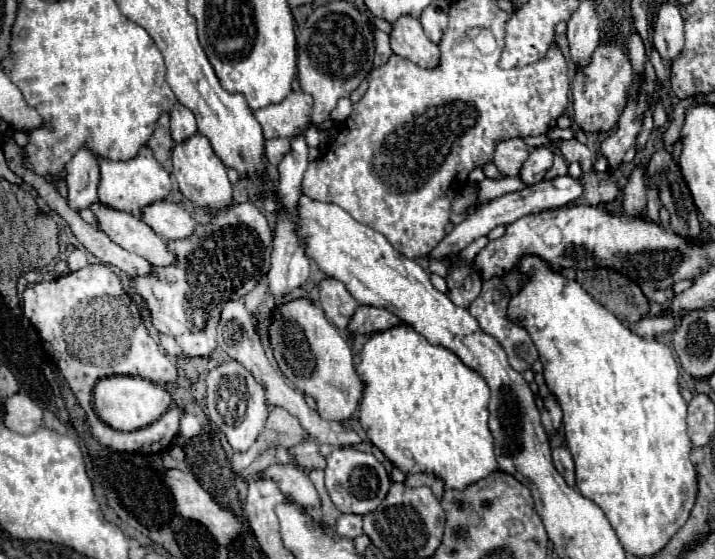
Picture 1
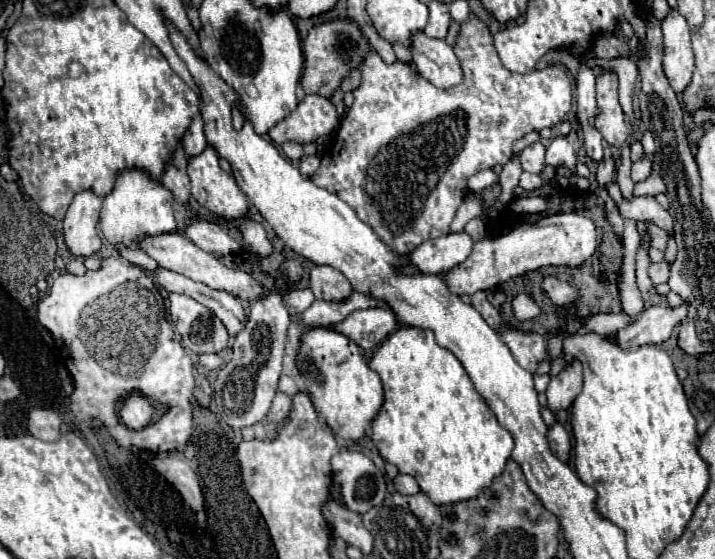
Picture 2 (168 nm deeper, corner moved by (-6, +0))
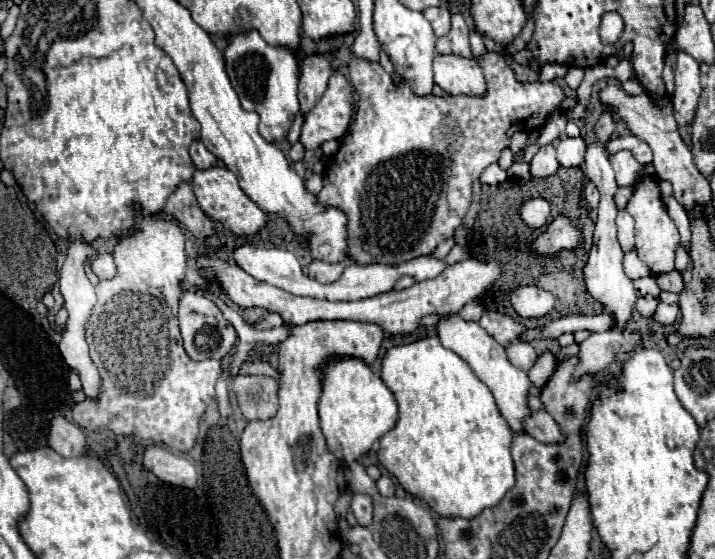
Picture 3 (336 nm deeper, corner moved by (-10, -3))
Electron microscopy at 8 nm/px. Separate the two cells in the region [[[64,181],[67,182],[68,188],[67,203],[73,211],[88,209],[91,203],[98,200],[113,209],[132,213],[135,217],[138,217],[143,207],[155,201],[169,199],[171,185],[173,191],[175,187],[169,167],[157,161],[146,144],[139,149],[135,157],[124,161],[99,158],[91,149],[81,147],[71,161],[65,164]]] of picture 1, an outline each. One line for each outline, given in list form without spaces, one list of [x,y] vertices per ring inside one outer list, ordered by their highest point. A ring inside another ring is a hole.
[[[146,144],[137,155],[124,161],[112,161],[109,158],[100,158],[100,183],[98,185],[98,201],[119,211],[132,213],[138,217],[141,209],[155,201],[166,200],[171,197],[171,185],[174,191],[175,183],[170,176],[169,167],[157,161],[153,151]]]
[[[81,147],[65,164],[64,181],[67,182],[67,203],[73,211],[88,209],[98,200],[100,183],[100,158],[88,149]]]

